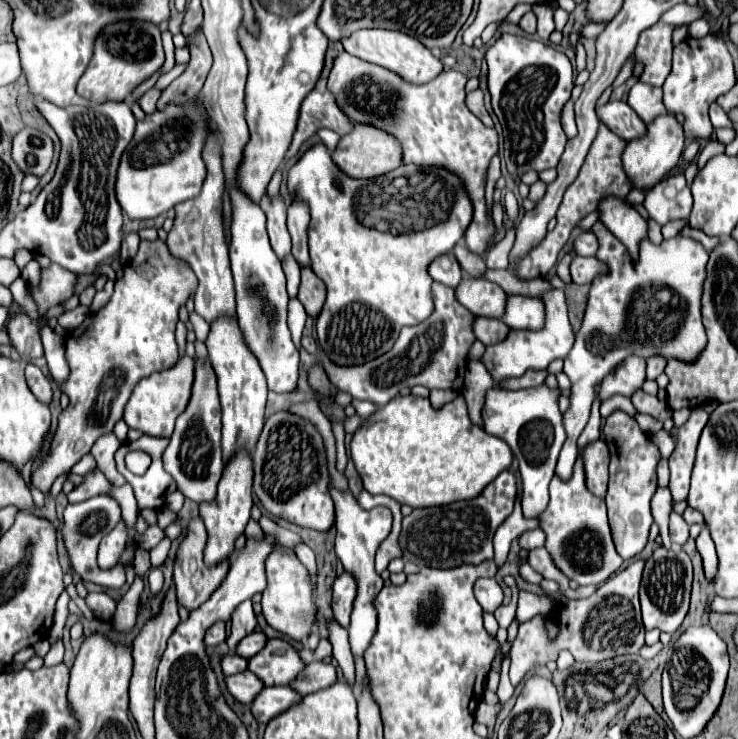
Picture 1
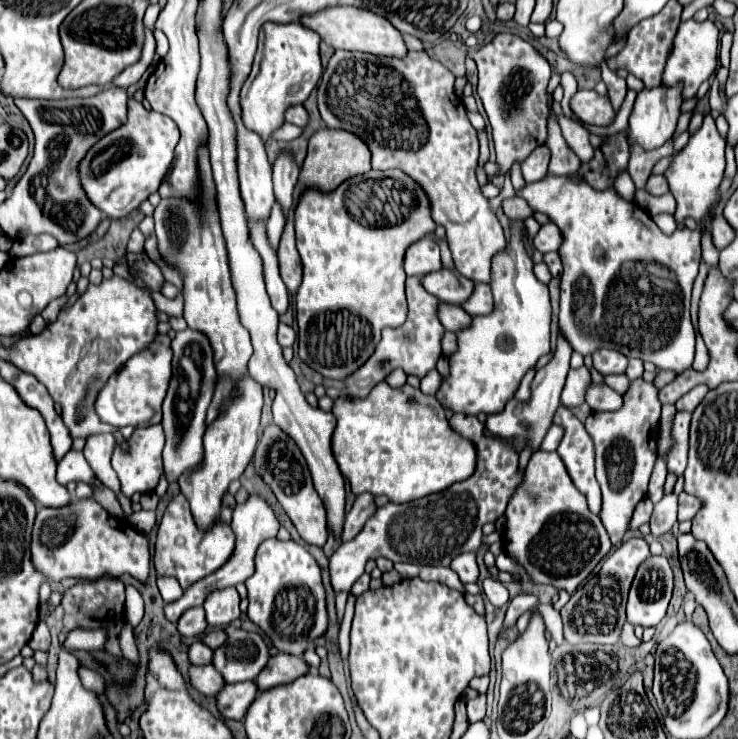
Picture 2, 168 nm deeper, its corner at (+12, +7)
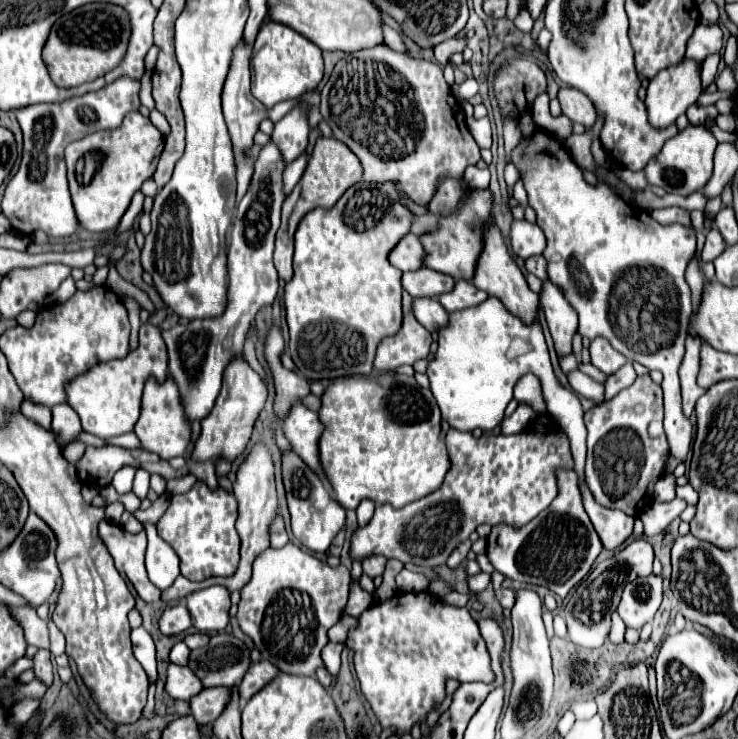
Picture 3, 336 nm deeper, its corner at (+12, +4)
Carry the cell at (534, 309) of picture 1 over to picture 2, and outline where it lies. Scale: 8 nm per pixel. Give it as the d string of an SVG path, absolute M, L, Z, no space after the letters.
M476 284L472 296L464 302L462 306L470 316L486 316L488 312L492 312L494 308L494 300L492 300L492 292L488 284Z

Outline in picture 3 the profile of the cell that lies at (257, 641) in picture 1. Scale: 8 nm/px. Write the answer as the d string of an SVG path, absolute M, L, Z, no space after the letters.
M194 633L194 635L186 635L186 637L184 637L184 643L186 643L188 649L204 647L204 645L208 645L208 641L210 641L210 637L204 635L204 633Z

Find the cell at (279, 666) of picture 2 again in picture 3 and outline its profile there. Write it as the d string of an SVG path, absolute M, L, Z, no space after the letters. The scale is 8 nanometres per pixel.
M264 659L258 663L252 663L252 667L248 667L248 673L240 683L240 705L246 703L252 695L256 695L266 683L270 683L274 675L278 675L278 669L272 663Z

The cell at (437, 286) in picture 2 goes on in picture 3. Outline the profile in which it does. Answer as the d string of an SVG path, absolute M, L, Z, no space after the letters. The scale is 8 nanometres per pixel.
M418 269L402 275L402 287L412 297L438 297L446 291L452 291L454 279L450 275L442 275L434 269Z

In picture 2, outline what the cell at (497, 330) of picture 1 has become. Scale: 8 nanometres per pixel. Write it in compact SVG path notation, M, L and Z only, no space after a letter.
M440 304L438 306L438 318L442 326L450 332L460 332L472 324L472 316L462 310L462 306L452 306L452 304Z

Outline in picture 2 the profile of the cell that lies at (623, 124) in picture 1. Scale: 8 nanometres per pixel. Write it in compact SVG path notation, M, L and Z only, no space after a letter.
M578 90L572 96L570 106L582 122L594 124L594 126L608 126L614 122L614 116L616 116L610 104L610 98L600 96L594 90Z

